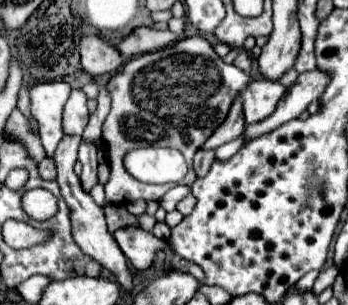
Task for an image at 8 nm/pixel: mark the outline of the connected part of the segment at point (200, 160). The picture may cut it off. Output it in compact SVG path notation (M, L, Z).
M198 151L194 155L194 171L198 177L204 177L210 171L210 165L214 161L214 153L210 151Z

